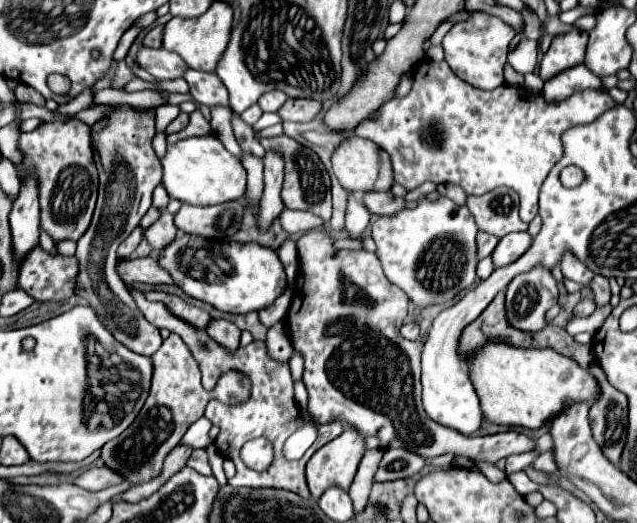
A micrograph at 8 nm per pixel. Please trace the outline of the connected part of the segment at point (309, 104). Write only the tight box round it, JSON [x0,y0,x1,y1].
[277,98,321,122]

